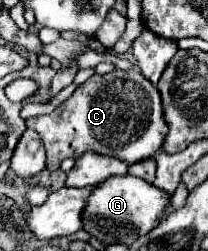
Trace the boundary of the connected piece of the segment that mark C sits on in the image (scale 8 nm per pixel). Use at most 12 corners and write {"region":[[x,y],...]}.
{"region":[[138,70],[94,74],[54,112],[28,118],[46,168],[88,150],[128,164],[168,132]]}

